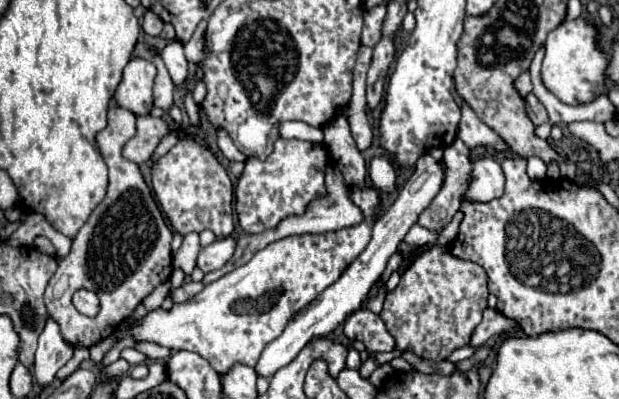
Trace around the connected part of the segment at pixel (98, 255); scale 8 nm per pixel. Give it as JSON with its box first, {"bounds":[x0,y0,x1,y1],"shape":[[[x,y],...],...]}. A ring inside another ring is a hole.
{"bounds":[33,105,171,347],"shape":[[[111,105],[107,113],[107,127],[97,133],[95,141],[109,167],[109,187],[103,201],[93,209],[87,223],[71,241],[71,251],[59,257],[47,237],[35,237],[33,247],[55,257],[59,269],[51,277],[45,291],[45,305],[49,315],[59,323],[63,339],[73,347],[93,347],[115,333],[115,329],[135,311],[135,307],[161,283],[171,277],[171,239],[169,229],[157,201],[151,195],[137,163],[121,155],[123,145],[135,135],[135,115],[119,105]],[[77,289],[93,289],[101,299],[97,317],[85,317],[73,307],[73,293]]]}

